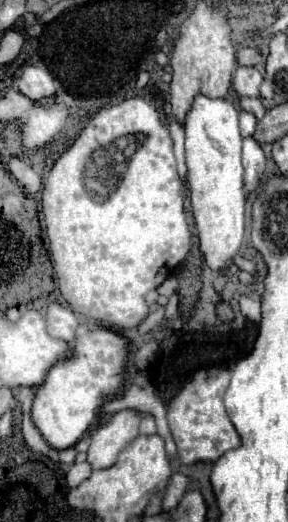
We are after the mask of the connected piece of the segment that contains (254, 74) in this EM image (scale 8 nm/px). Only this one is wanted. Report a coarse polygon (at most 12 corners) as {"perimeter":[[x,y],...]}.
{"perimeter":[[239,66],[233,90],[239,96],[257,98],[263,74],[257,68]]}

